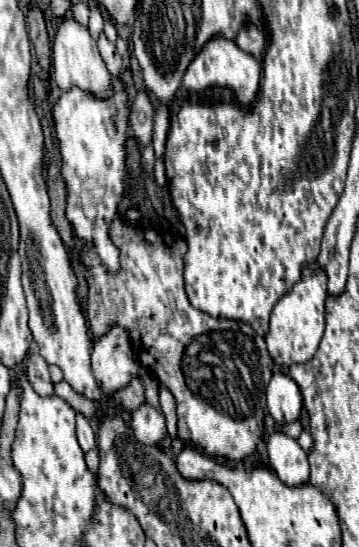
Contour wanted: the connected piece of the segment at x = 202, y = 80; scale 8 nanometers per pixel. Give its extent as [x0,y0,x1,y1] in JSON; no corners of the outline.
[184,37,260,101]

